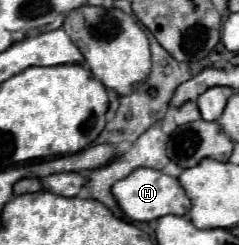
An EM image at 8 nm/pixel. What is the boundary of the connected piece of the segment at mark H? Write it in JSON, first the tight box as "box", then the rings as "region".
{"box":[112,168,190,222],"region":[[[154,168],[134,170],[130,176],[116,182],[112,192],[114,192],[114,198],[118,200],[122,212],[126,214],[126,218],[130,218],[134,222],[150,222],[150,220],[162,218],[166,214],[186,216],[190,212],[190,198],[186,196],[180,182],[174,176],[168,176]]]}

